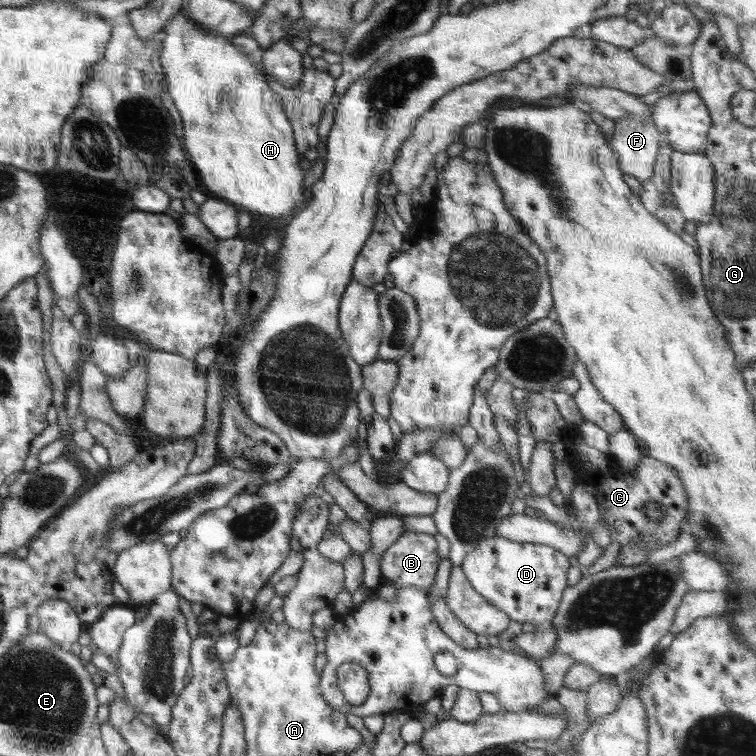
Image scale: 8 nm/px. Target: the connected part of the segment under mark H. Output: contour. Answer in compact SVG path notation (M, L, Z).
M183 9L171 16L171 19L165 24L163 30L165 30L166 36L161 46L160 62L165 78L168 81L168 92L183 120L184 150L192 167L202 177L205 187L223 200L228 201L231 205L248 210L251 214L258 214L264 220L270 220L270 224L292 212L294 208L298 208L304 202L304 185L302 185L304 171L300 167L301 156L296 148L292 125L283 109L283 100L274 89L270 88L268 79L248 59L247 53L243 53L232 44L231 38L213 35L210 31L199 27L185 15Z

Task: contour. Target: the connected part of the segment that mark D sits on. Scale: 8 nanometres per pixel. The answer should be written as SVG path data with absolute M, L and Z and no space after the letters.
M496 535L483 540L474 550L468 552L461 567L472 588L498 610L505 612L512 621L544 627L552 622L552 618L558 611L563 592L568 587L567 572L570 567L568 558L569 556L551 546L517 543Z

